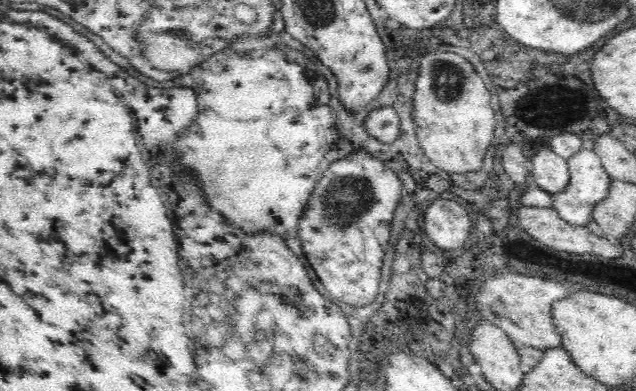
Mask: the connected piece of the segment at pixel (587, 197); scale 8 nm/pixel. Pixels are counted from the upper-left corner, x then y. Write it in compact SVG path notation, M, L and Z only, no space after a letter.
M581 149L567 159L570 171L569 185L561 193L553 194L553 209L561 219L573 225L585 226L593 221L593 209L609 193L613 180L603 167L599 156L593 150Z

